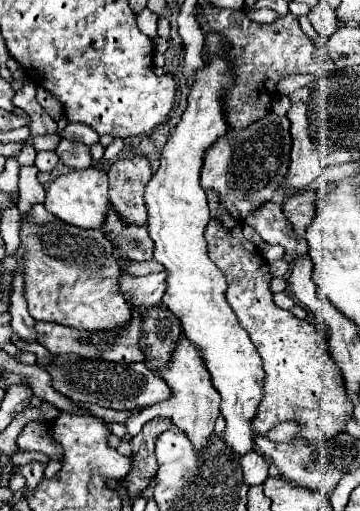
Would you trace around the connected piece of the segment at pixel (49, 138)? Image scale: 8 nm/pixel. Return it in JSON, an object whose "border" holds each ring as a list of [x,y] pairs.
{"border":[[[56,134],[32,136],[30,135],[27,140],[23,143],[31,143],[37,152],[55,150],[60,142],[60,137]]]}

